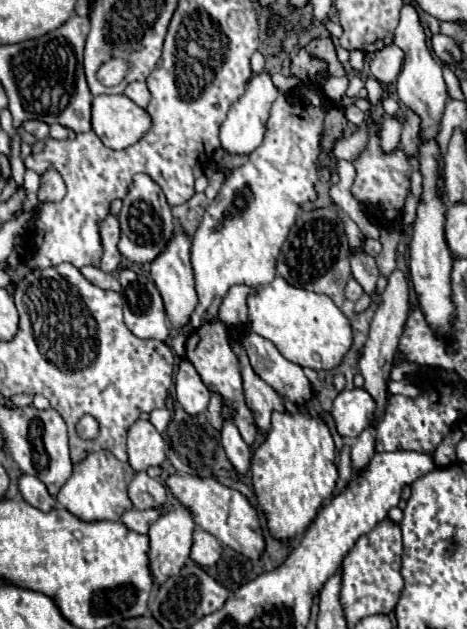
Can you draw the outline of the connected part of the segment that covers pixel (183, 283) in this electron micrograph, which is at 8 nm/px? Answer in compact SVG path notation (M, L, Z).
M175 232L173 240L167 244L167 248L151 262L151 278L155 280L155 284L163 296L167 320L179 332L183 332L185 322L189 322L189 314L193 314L193 310L197 308L197 292L193 286L193 268L189 266L189 246L191 246L191 240L183 232Z

